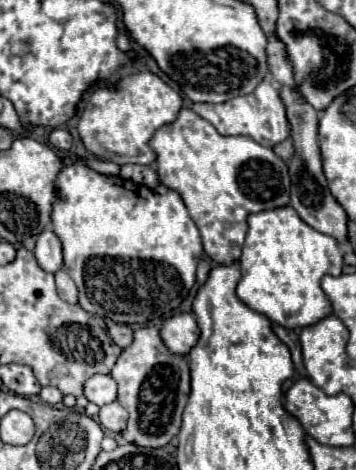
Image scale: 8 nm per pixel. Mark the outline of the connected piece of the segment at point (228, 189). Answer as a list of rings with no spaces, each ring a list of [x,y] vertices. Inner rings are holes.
[[[182,109],[174,123],[160,127],[150,147],[158,155],[162,185],[182,195],[200,229],[204,251],[216,265],[232,265],[240,259],[246,215],[290,203],[290,175],[284,159],[250,137],[222,137],[192,109]]]

